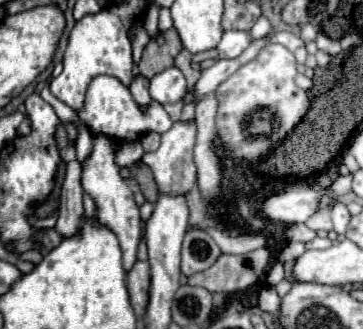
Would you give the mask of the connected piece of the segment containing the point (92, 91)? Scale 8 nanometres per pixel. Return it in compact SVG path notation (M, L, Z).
M106 75L94 77L94 81L90 83L90 89L86 93L86 105L78 115L90 127L90 131L106 133L106 135L114 137L116 141L134 141L148 131L164 133L172 127L172 119L168 117L168 113L164 111L164 107L160 103L152 101L148 111L142 113L138 109L138 105L134 105L134 99L132 99L128 87L124 87L116 77L106 77Z

